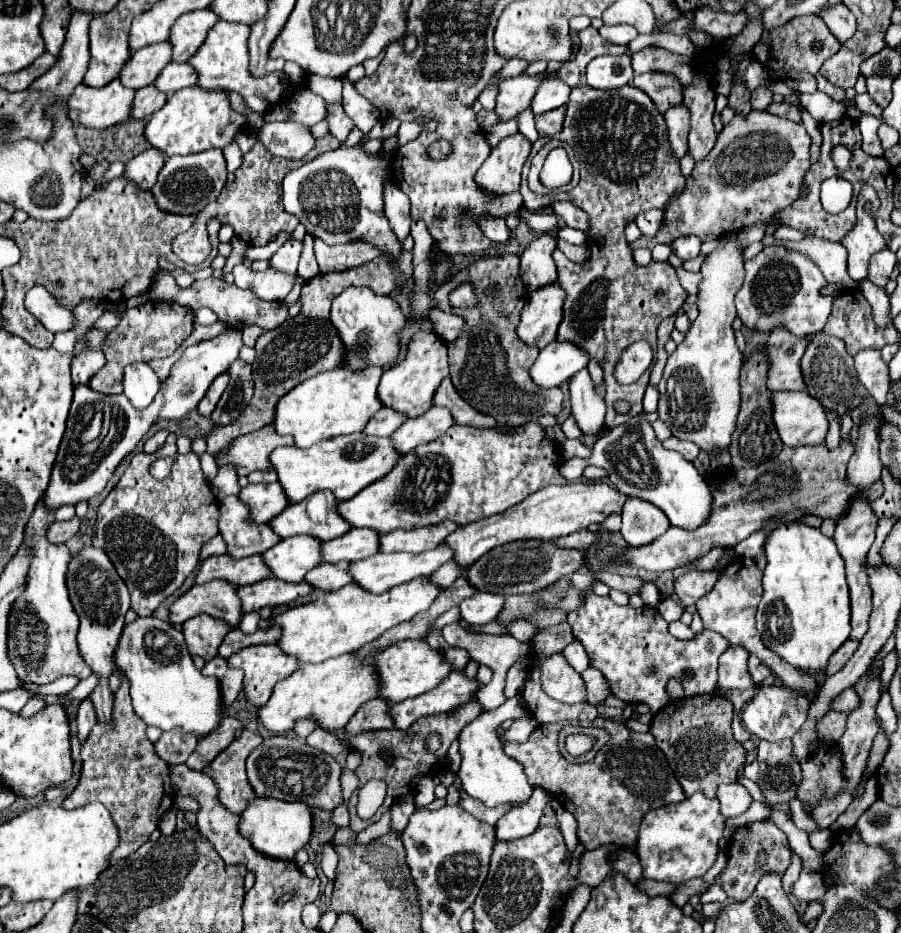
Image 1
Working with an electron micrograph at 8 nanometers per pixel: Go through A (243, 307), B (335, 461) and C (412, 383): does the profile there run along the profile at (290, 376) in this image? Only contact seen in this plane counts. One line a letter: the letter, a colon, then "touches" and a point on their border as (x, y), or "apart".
A: touches (278, 326)
B: apart
C: apart

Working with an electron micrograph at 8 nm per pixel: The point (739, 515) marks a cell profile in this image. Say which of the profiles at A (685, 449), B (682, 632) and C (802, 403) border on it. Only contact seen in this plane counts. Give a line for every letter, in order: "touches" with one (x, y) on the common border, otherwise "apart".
A: apart
B: apart
C: touches (803, 444)

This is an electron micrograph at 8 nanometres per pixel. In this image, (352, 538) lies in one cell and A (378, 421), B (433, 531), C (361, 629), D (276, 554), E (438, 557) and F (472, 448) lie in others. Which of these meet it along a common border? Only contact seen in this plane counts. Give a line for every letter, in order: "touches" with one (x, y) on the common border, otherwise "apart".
A: apart
B: touches (377, 543)
C: apart
D: touches (319, 552)
E: touches (364, 558)
F: touches (367, 528)

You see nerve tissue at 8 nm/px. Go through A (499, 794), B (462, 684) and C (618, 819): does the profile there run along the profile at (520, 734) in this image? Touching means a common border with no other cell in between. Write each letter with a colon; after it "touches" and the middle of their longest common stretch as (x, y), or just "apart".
A: touches (520, 716)
B: apart
C: touches (526, 738)

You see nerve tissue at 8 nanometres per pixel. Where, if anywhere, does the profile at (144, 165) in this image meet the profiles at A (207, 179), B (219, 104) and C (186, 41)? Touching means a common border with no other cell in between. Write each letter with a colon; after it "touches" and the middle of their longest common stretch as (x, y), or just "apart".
A: touches (157, 174)
B: touches (158, 151)
C: apart

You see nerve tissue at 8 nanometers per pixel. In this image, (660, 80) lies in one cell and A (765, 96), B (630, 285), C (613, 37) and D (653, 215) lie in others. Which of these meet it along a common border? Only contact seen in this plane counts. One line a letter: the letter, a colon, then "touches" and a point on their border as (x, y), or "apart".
A: apart
B: touches (647, 96)
C: apart
D: apart

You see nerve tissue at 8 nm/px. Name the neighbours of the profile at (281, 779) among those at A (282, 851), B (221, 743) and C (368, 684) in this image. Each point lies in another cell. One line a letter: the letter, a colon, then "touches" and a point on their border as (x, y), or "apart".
A: touches (285, 800)
B: apart
C: touches (279, 735)

